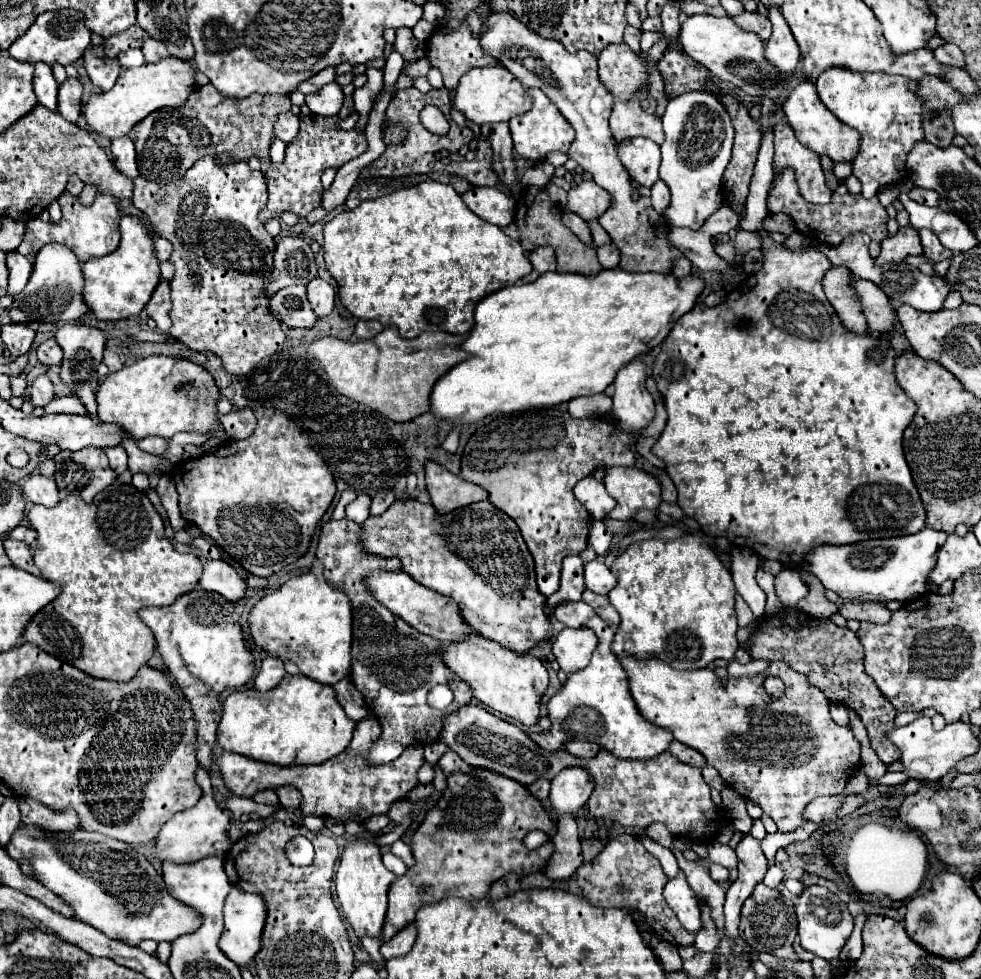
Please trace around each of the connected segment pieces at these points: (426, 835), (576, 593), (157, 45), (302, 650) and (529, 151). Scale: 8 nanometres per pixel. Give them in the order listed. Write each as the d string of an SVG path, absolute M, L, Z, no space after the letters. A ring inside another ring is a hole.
M475 768L471 774L451 774L447 782L449 786L445 796L439 800L437 808L427 814L425 822L411 838L415 866L407 870L409 874L395 878L389 888L389 908L381 930L383 942L391 940L391 936L395 936L403 926L411 924L421 906L441 902L449 896L469 900L485 898L491 884L511 870L517 876L539 872L539 854L543 872L543 866L547 866L555 850L551 838L557 832L557 824L549 818L543 804L525 790L523 784L481 768ZM531 830L541 830L549 836L539 850L527 850L523 844L523 838Z
M569 556L563 560L561 570L561 588L553 596L549 596L549 606L557 606L561 600L581 600L581 594L585 590L585 580L581 576L583 560L579 556Z
M149 38L149 40L145 40L145 44L143 44L143 54L145 54L145 60L147 62L157 62L157 60L161 60L161 58L167 58L169 56L169 52L167 52L167 48L165 48L165 44L161 44L159 40L153 40L153 38Z
M311 572L295 576L273 594L261 598L251 610L249 626L257 646L281 660L295 662L305 676L321 684L333 686L349 676L353 640L351 604L349 598L323 576Z
M529 88L529 96L533 98L533 108L531 112L525 112L521 116L515 116L509 120L509 128L511 128L511 136L513 136L513 144L515 144L515 152L527 160L543 160L549 152L559 150L559 152L567 152L569 144L575 138L575 132L571 128L571 124L561 116L561 112L555 108L555 104L543 94L543 90L539 88Z

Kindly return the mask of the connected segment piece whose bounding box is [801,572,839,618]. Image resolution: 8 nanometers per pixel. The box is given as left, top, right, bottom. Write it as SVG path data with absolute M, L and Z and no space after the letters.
M801 572L801 574L803 574L803 580L809 586L809 594L801 602L801 610L809 614L809 616L813 616L813 618L829 618L831 614L837 613L839 611L837 605L830 603L825 598L823 584L817 582L817 578L807 574L807 572Z

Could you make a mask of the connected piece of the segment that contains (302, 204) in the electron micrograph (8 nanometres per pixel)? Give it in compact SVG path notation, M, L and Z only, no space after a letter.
M347 96L343 102L343 108L339 110L335 118L317 116L317 114L309 114L309 116L299 114L301 128L299 128L299 134L287 144L285 160L277 166L271 164L265 168L269 200L267 200L267 206L261 210L261 224L267 224L271 218L281 216L283 212L297 212L299 216L305 216L305 212L311 212L313 208L317 208L321 202L321 194L323 194L323 186L321 186L323 170L331 166L347 164L351 158L357 158L359 154L367 150L365 132L341 130L339 126L335 126L339 120L345 120L347 116L355 112L357 110L353 106L353 98Z

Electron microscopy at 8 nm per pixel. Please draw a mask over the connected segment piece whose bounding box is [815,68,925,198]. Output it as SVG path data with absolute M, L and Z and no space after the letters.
M829 68L815 82L821 102L847 126L859 130L861 148L853 160L853 174L863 184L863 196L873 198L883 186L897 184L909 176L905 168L913 144L923 140L923 104L917 96L919 82L905 76L883 72L849 72L847 68Z

